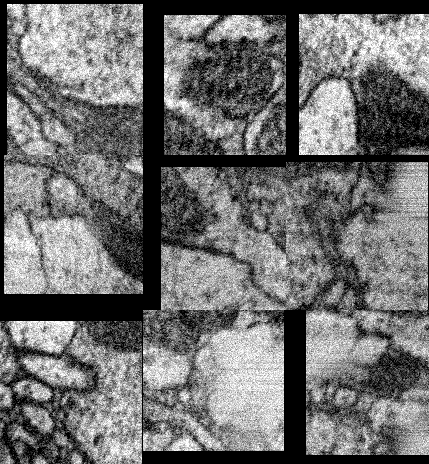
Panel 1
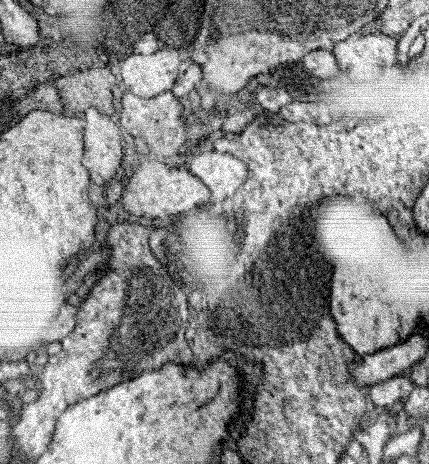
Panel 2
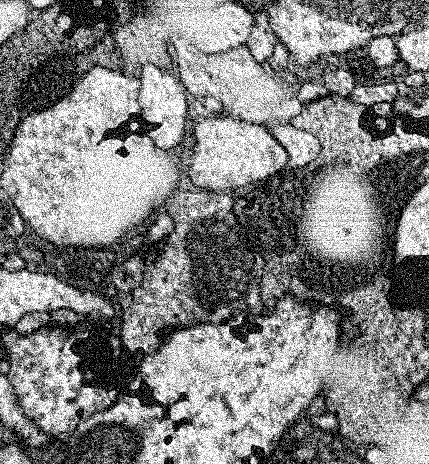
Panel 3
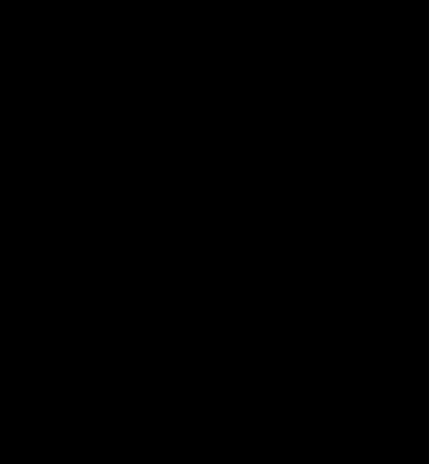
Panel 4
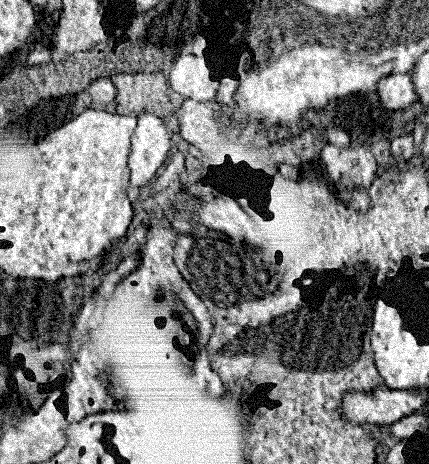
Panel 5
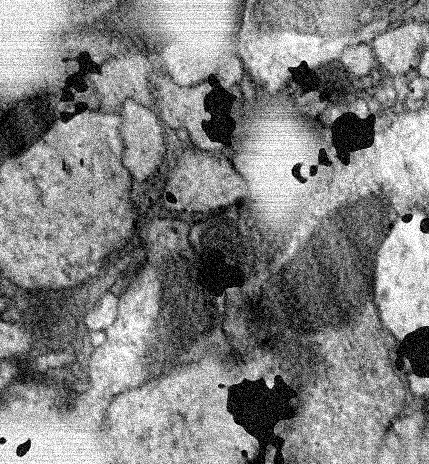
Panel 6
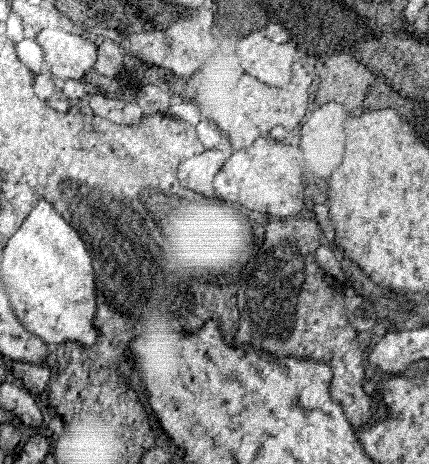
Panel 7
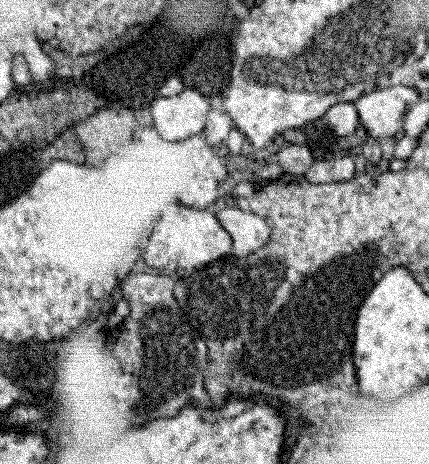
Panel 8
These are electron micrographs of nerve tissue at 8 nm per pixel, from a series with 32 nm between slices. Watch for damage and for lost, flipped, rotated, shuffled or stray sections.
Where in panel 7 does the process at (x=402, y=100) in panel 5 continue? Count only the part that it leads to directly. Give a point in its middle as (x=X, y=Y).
(x=109, y=57)

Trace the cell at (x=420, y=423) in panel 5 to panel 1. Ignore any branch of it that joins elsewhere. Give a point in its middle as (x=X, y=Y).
(x=28, y=389)

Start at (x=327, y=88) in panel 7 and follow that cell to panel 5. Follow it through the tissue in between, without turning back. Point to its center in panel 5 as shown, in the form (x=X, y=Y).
(x=140, y=94)

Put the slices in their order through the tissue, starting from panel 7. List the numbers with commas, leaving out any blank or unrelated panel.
7, 3, 8, 6, 2, 1, 5

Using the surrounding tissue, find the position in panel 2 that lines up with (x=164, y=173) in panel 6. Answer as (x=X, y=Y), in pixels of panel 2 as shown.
(x=121, y=177)

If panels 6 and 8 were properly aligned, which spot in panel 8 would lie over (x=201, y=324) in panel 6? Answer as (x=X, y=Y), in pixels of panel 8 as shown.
(x=182, y=380)

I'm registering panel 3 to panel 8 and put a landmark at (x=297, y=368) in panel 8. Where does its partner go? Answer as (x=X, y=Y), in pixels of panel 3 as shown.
(x=345, y=277)

